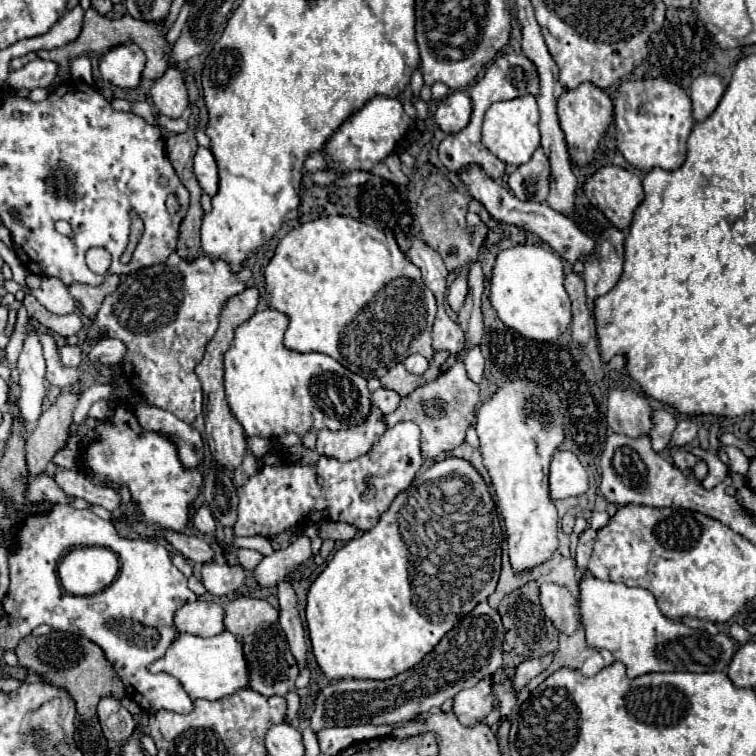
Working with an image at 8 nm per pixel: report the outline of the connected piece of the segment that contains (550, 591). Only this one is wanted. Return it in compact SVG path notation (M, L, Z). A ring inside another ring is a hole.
M542 583L540 605L544 615L556 625L560 633L574 635L574 631L578 629L578 607L576 597L568 589L556 583Z

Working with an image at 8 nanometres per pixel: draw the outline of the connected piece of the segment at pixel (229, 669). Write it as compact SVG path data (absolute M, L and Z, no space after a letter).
M228 631L208 637L208 639L196 637L190 633L180 633L180 637L176 637L176 641L172 641L172 645L168 647L168 653L164 653L164 657L160 657L160 661L154 661L150 665L150 671L152 673L162 671L162 673L176 677L192 701L222 699L248 685L248 681L246 681L248 669L246 669L242 645Z

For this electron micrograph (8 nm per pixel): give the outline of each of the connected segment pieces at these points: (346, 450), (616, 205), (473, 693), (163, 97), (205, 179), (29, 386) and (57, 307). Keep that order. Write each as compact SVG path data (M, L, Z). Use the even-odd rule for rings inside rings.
M372 407L372 413L368 419L350 431L328 431L322 429L318 433L316 451L322 457L334 457L338 461L352 461L364 453L368 453L374 443L382 437L386 431L386 423L382 419L382 411L378 407Z
M616 165L600 167L586 179L583 189L590 204L598 207L618 229L630 227L634 209L644 197L640 173Z
M480 681L478 685L460 691L454 697L454 713L458 715L462 725L476 725L486 719L486 715L492 711L494 695L490 681Z
M168 67L166 73L154 81L150 95L158 111L170 119L182 117L182 113L190 107L184 73L178 67Z
M198 147L194 155L194 175L204 193L214 195L218 191L218 169L216 169L216 161L210 149Z
M28 333L24 341L24 349L18 359L18 385L20 385L20 415L24 419L24 425L32 429L44 409L44 399L46 399L46 383L44 383L44 357L42 357L42 345L36 337L36 333Z
M42 277L42 285L38 289L24 289L26 293L32 293L50 313L66 315L76 311L76 303L72 295L68 293L68 287L56 279L56 277Z

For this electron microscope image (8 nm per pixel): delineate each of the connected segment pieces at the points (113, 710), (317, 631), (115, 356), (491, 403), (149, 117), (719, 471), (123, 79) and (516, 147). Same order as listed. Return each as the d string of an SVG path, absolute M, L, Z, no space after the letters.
M104 697L98 703L98 719L106 739L116 743L122 743L124 739L128 739L136 727L134 717L114 697Z
M450 457L450 459L444 459L440 463L434 463L428 471L424 471L424 475L418 475L414 479L414 483L394 499L394 503L382 515L382 519L378 521L378 525L374 525L362 537L346 541L334 553L334 557L326 563L324 571L312 581L312 585L308 589L306 621L308 621L308 635L310 635L310 643L312 643L312 653L316 657L316 663L320 667L322 675L326 679L346 679L346 677L350 677L350 679L374 679L374 681L382 681L382 679L392 679L398 673L412 669L416 663L420 663L440 643L440 639L464 615L468 615L480 601L488 599L488 595L494 593L496 583L498 583L498 575L500 575L502 541L504 539L502 539L500 519L496 515L496 505L490 499L488 485L478 475L478 471L468 461L458 459L458 457Z
M98 339L96 345L90 347L86 353L90 363L102 363L102 365L114 365L118 363L126 353L126 345L118 339Z
M508 381L504 383L476 413L476 431L480 437L480 453L486 471L490 473L496 505L504 519L508 535L508 553L514 573L530 571L546 563L558 547L558 515L554 501L548 495L548 467L554 451L564 441L564 413L556 393L548 387L532 381Z
M146 101L132 103L132 113L138 115L138 117L144 117L144 121L148 121L150 125L158 127L158 121L156 121L156 117L154 117L154 113L152 113L152 109L150 109L150 105Z
M696 447L691 452L706 461L708 465L708 475L706 475L704 481L702 481L702 487L704 487L704 489L712 489L712 487L716 487L718 483L722 483L722 481L726 479L728 469L726 469L726 465L724 465L716 455L712 455L712 453L709 453L701 447Z
M128 41L122 45L114 45L102 55L100 73L116 87L136 87L142 79L144 63L144 51L136 43Z
M524 95L510 101L494 103L484 117L484 131L482 131L482 143L486 149L490 149L498 159L506 161L508 165L522 165L526 163L532 153L540 145L540 133L538 133L538 105L536 97Z

